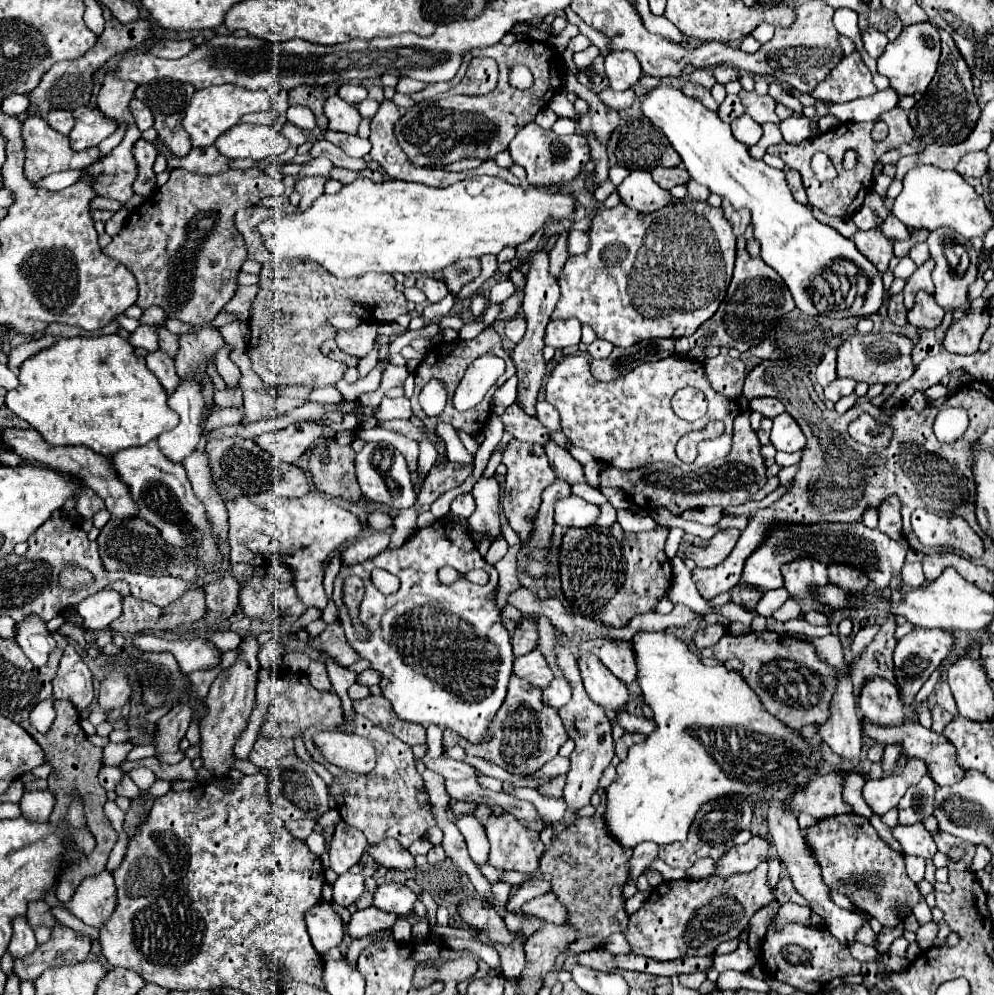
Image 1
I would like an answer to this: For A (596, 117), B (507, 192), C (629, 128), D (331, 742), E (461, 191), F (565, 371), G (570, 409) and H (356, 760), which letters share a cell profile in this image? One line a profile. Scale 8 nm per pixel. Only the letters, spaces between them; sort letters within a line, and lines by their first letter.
A
B E
C
D H
F G

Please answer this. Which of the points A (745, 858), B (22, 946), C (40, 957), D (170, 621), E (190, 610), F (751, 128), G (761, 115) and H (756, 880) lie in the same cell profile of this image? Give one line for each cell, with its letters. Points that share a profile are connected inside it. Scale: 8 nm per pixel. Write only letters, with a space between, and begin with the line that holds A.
A
B
C
D E
F
G
H

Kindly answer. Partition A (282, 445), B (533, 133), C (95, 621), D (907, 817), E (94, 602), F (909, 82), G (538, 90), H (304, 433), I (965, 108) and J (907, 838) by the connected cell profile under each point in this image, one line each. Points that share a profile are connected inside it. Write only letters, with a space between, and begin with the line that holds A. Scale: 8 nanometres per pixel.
A H
B
C E
D
F
G
I
J

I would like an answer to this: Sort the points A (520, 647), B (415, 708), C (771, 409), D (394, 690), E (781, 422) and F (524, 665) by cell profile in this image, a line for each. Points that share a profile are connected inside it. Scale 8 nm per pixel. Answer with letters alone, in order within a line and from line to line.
A
B D
C
E
F

